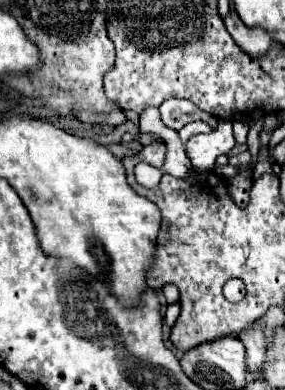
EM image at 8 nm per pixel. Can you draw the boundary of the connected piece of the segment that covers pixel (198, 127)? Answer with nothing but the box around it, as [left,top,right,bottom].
[178,121,212,149]

